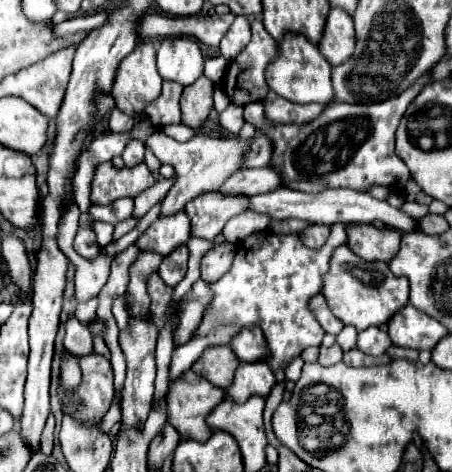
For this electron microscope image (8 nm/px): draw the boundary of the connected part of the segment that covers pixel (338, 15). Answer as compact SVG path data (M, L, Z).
M331 8L323 36L319 40L321 54L329 60L331 66L339 66L353 54L353 48L355 48L355 30L351 16L347 12L341 12L341 8Z

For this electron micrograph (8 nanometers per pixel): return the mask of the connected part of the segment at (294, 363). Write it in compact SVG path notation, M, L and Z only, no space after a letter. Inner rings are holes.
M300 356L293 359L285 368L285 376L287 380L296 382L300 378L303 365L304 361Z

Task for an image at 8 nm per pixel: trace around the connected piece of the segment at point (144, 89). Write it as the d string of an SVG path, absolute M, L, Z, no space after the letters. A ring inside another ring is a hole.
M151 40L137 42L137 48L117 68L111 92L115 106L131 116L141 114L145 104L159 96L161 82L163 78L155 68L155 44Z

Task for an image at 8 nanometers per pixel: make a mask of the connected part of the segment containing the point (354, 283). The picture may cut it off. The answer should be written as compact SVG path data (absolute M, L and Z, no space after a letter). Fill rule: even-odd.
M341 244L333 250L329 272L323 276L321 294L325 296L327 306L335 318L339 318L343 324L355 326L361 332L369 326L385 324L409 302L409 280L403 276L393 276L387 262L365 262L345 244Z

